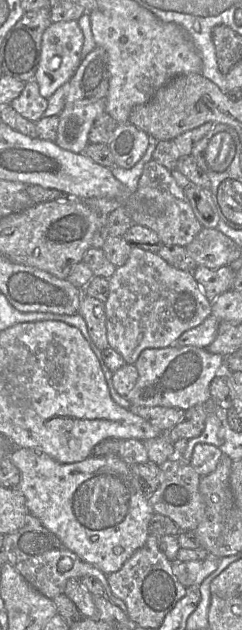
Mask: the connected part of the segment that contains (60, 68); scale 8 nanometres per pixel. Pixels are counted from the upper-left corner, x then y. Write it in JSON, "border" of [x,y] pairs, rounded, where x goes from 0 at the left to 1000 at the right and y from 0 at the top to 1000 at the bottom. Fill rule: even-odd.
{"border":[[[310,32],[215,37],[190,44],[174,56],[169,89],[145,117],[174,154],[198,159],[248,137],[293,127],[335,100],[343,67],[343,52]]]}

